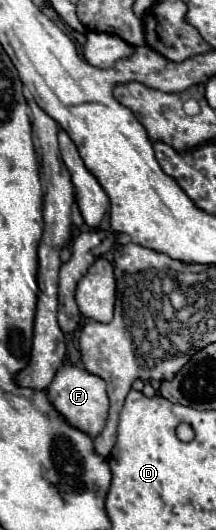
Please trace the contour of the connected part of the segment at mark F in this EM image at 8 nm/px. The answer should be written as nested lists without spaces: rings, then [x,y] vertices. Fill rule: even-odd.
[[[64,362],[60,370],[56,372],[52,384],[48,386],[50,402],[56,406],[56,410],[76,428],[90,434],[92,438],[98,436],[106,424],[108,418],[108,396],[106,396],[106,382],[100,376],[94,376],[86,372],[84,368],[78,368],[70,362]]]

